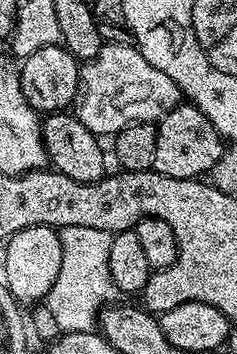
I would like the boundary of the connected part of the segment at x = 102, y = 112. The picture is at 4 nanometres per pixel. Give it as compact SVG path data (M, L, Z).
M111 42L101 43L98 54L94 58L83 61L80 64L80 77L78 78L78 90L74 101L74 115L86 130L90 130L97 138L115 137L116 133L121 132L126 126L131 124L151 124L158 122L164 117L164 113L177 104L181 103L182 97L178 86L162 74L155 66L150 66L146 58L135 46L135 43L113 44Z

